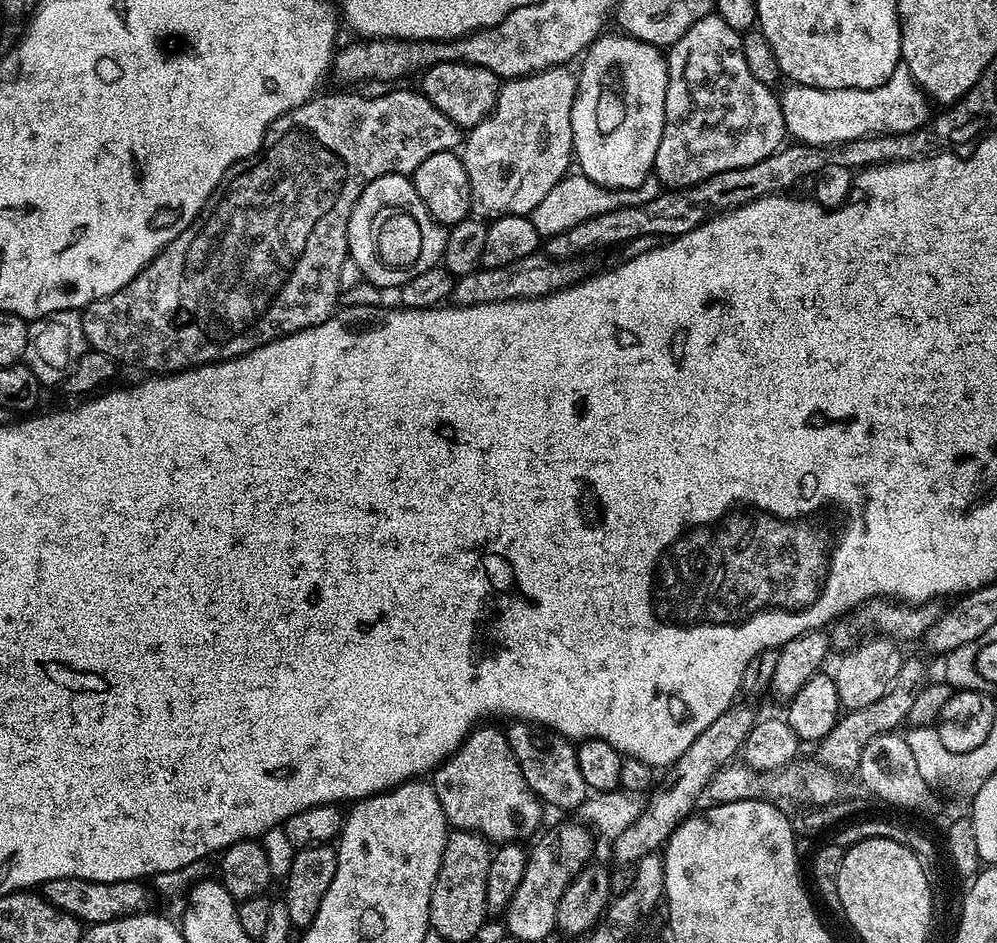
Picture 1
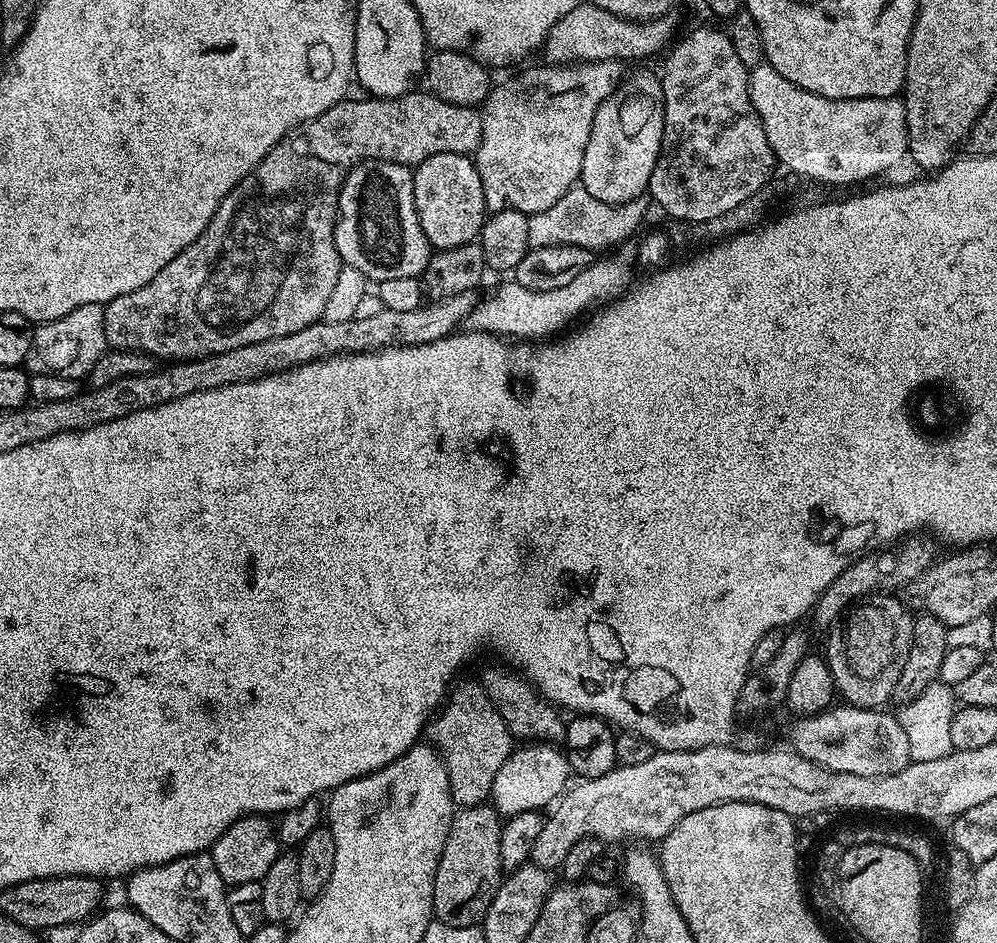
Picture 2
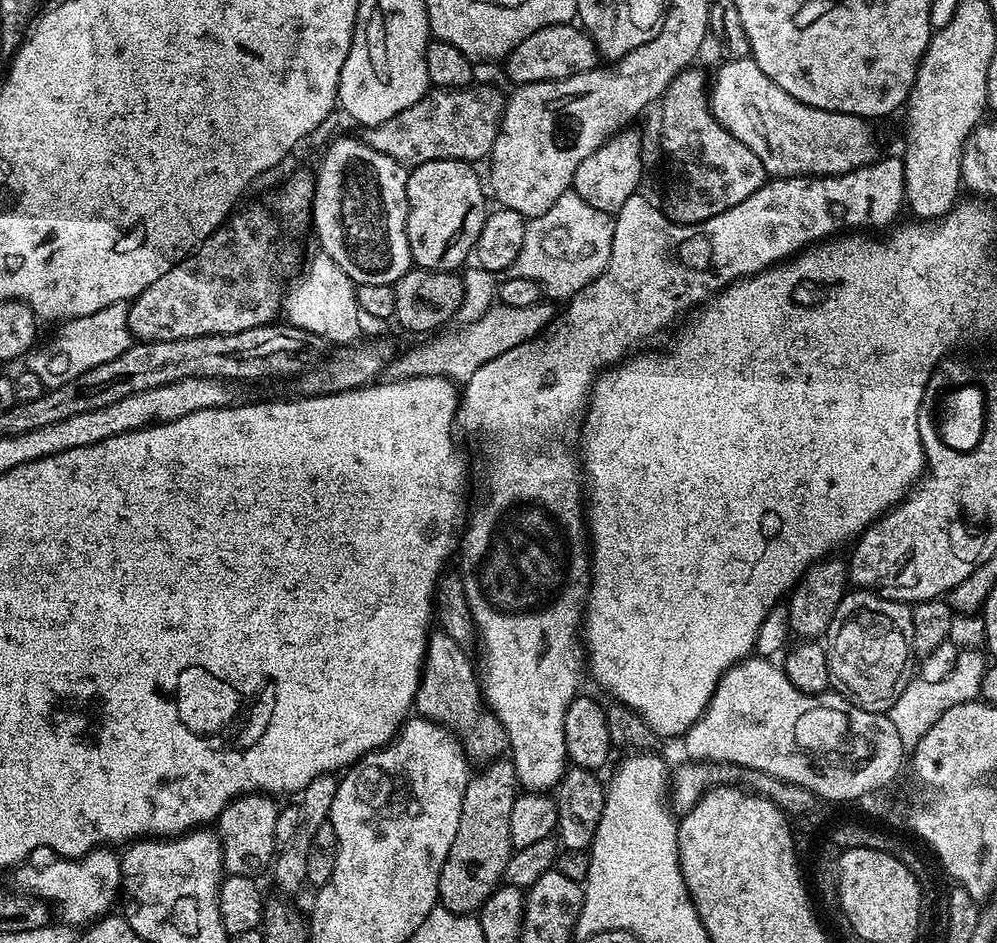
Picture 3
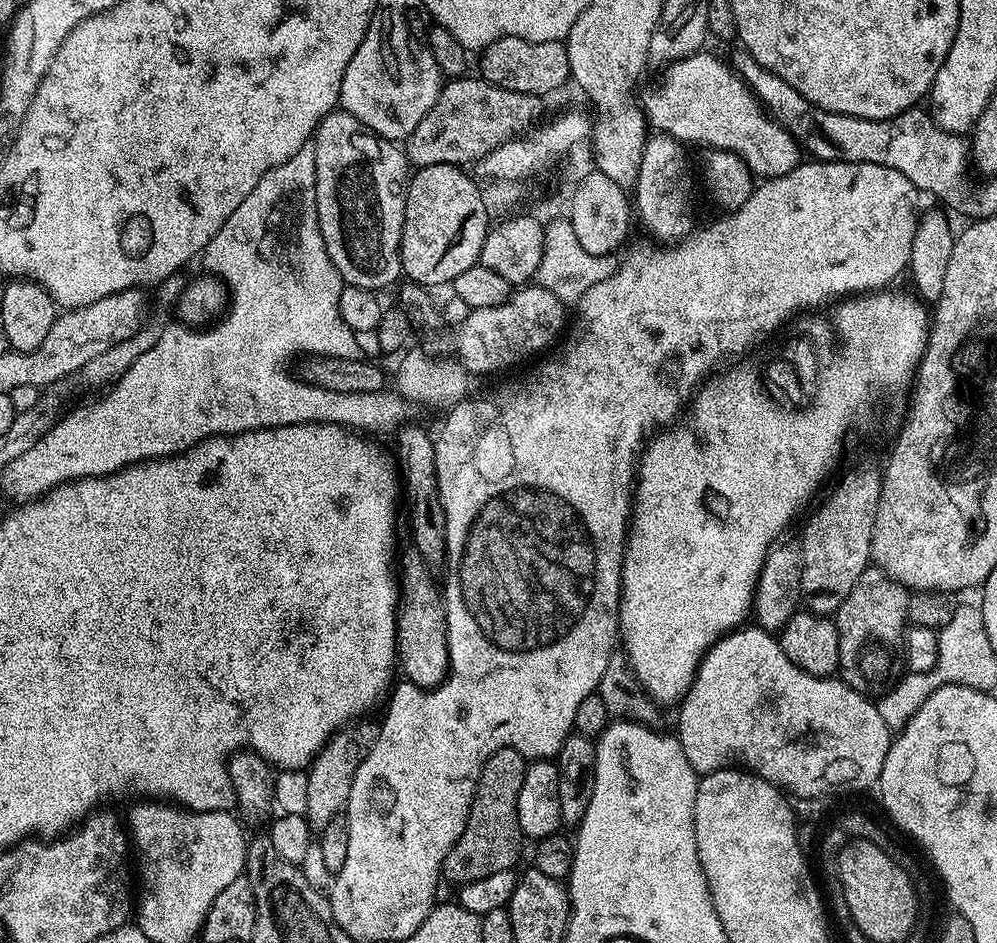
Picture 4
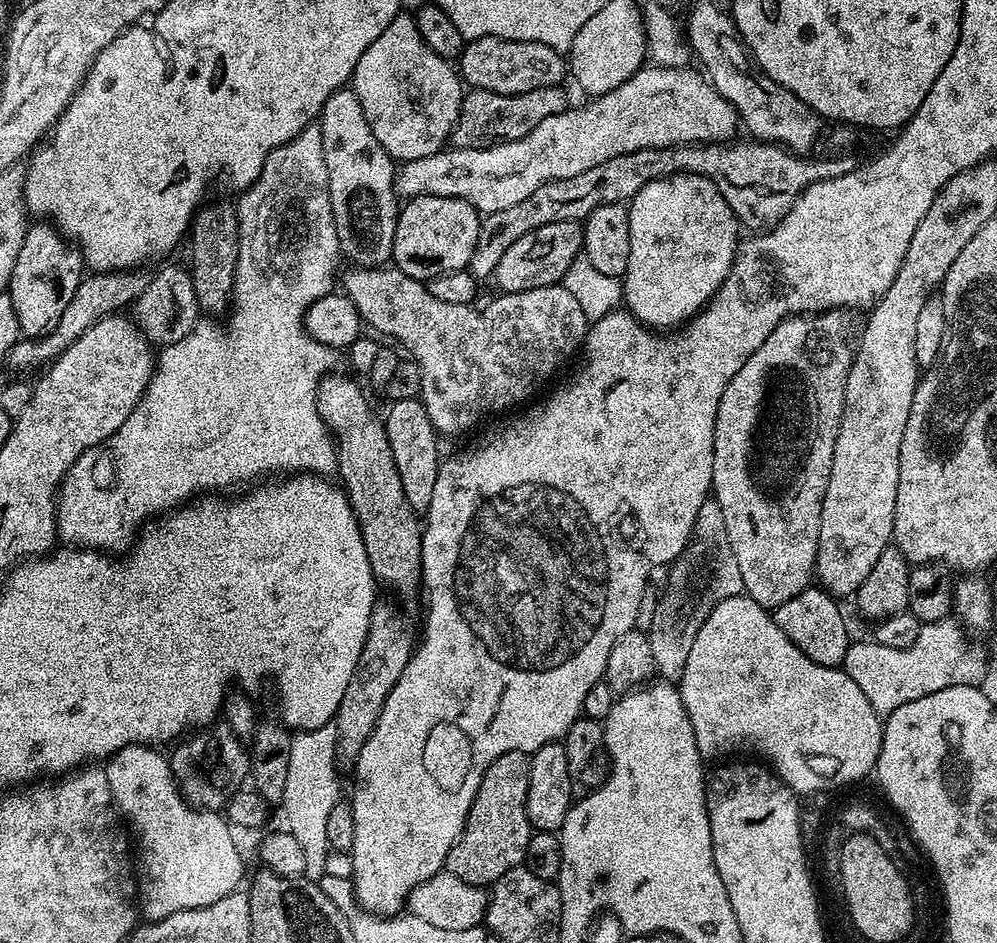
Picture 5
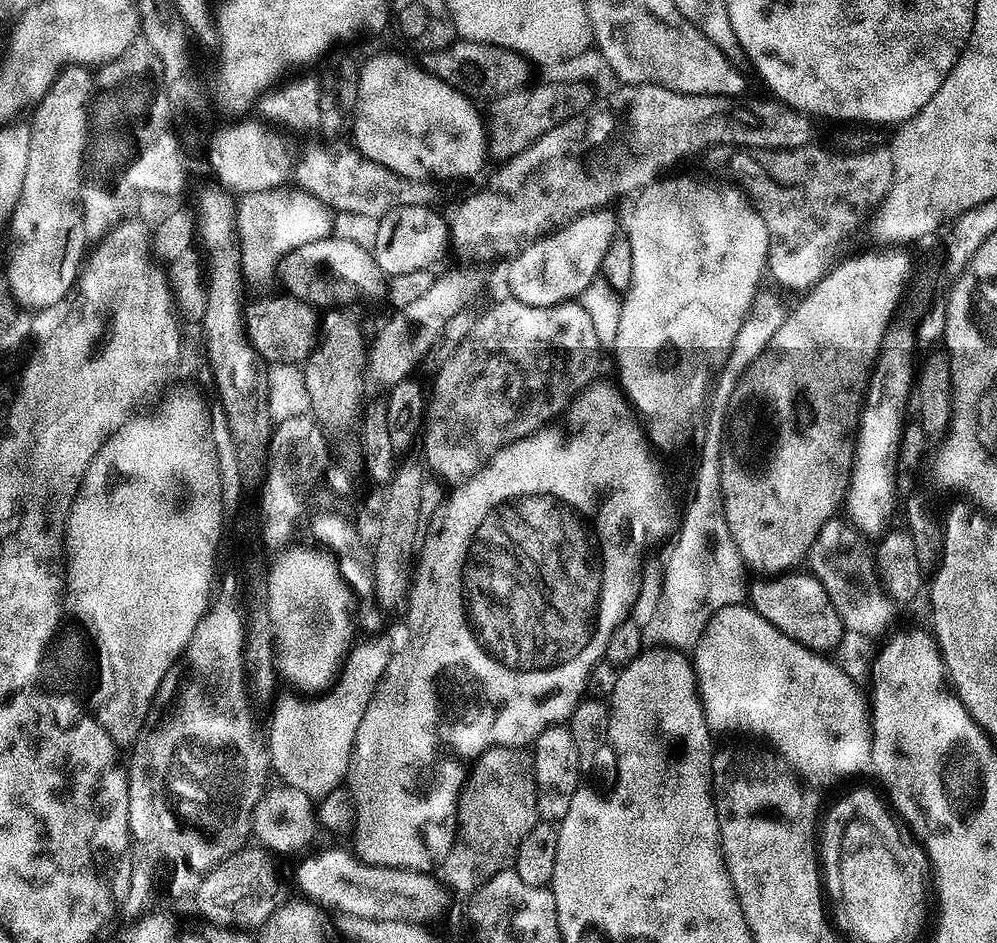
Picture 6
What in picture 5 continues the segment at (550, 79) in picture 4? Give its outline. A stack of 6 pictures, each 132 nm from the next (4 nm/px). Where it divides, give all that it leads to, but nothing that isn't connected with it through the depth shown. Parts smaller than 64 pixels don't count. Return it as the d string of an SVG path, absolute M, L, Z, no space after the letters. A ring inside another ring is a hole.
M483 36L465 43L458 61L458 75L465 85L482 92L494 94L522 94L526 90L554 88L563 85L566 78L566 60L561 53L550 46L542 46L542 42L522 42L521 40L503 40L497 36Z

